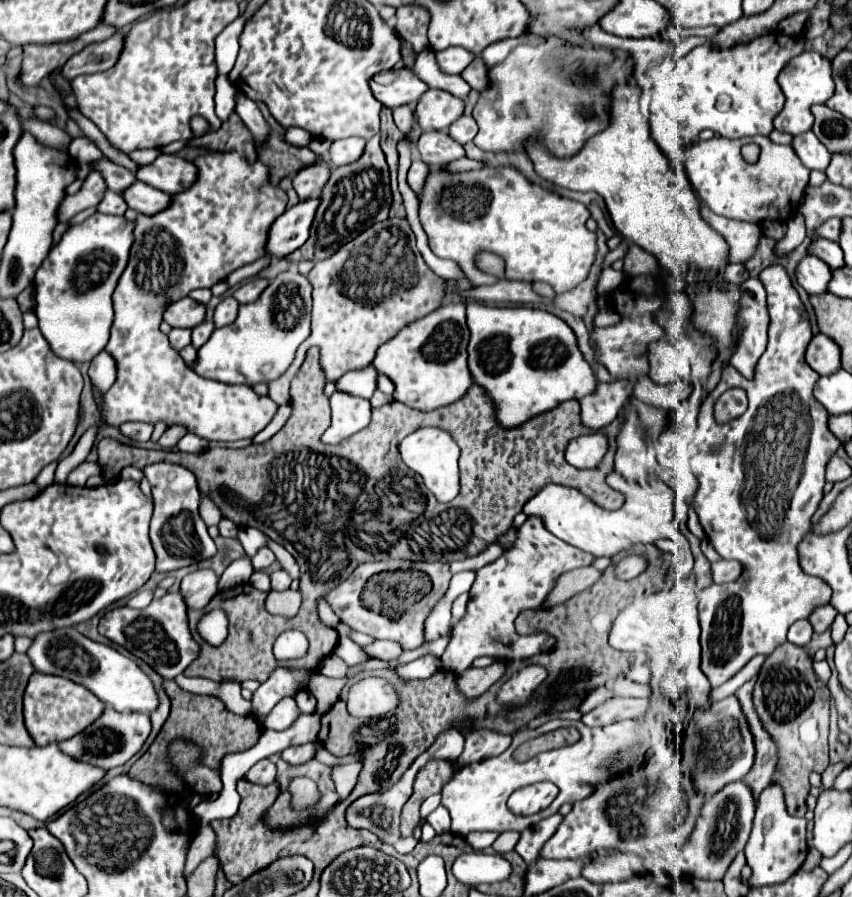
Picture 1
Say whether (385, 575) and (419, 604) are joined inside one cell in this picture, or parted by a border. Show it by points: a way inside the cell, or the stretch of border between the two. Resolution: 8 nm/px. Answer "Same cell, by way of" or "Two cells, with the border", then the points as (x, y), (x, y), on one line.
Same cell, by way of (385, 594), (414, 609)

